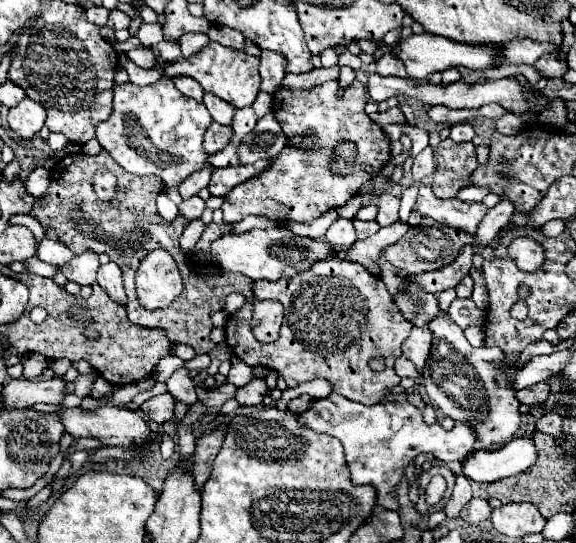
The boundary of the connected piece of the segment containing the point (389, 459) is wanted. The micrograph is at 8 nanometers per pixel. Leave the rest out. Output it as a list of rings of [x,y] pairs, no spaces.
[[[333,392],[323,400],[315,400],[309,410],[299,414],[297,420],[303,428],[311,428],[317,434],[325,432],[343,444],[351,482],[357,486],[371,484],[377,490],[377,506],[383,510],[399,508],[397,486],[405,468],[417,454],[431,452],[437,460],[449,464],[463,460],[477,442],[477,434],[469,424],[457,422],[451,430],[443,430],[439,422],[427,424],[423,420],[423,412],[407,400],[365,406]]]

